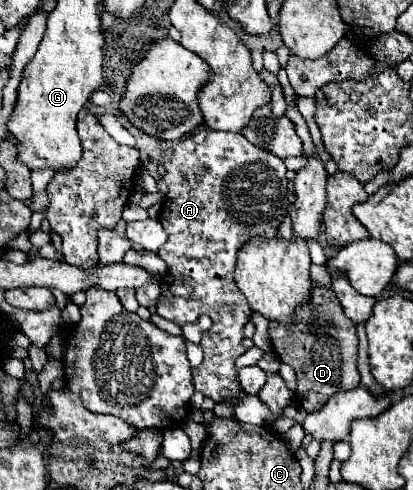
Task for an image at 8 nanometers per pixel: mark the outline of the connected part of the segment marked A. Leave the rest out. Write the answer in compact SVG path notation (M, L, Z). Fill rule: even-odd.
M200 129L192 137L182 137L174 145L174 157L164 163L164 183L170 187L160 221L168 233L168 241L158 251L158 255L168 263L168 271L162 277L162 295L156 305L156 313L164 319L174 321L176 325L184 325L188 321L196 321L200 315L208 315L212 319L212 327L204 333L200 347L204 351L204 363L194 371L194 387L202 391L206 397L212 397L216 403L224 397L238 397L240 383L234 371L234 361L246 351L242 343L242 327L250 321L250 307L246 305L246 297L234 285L234 267L236 253L248 237L274 237L278 225L288 213L286 199L286 167L280 157L274 153L252 145L242 133L226 133Z

